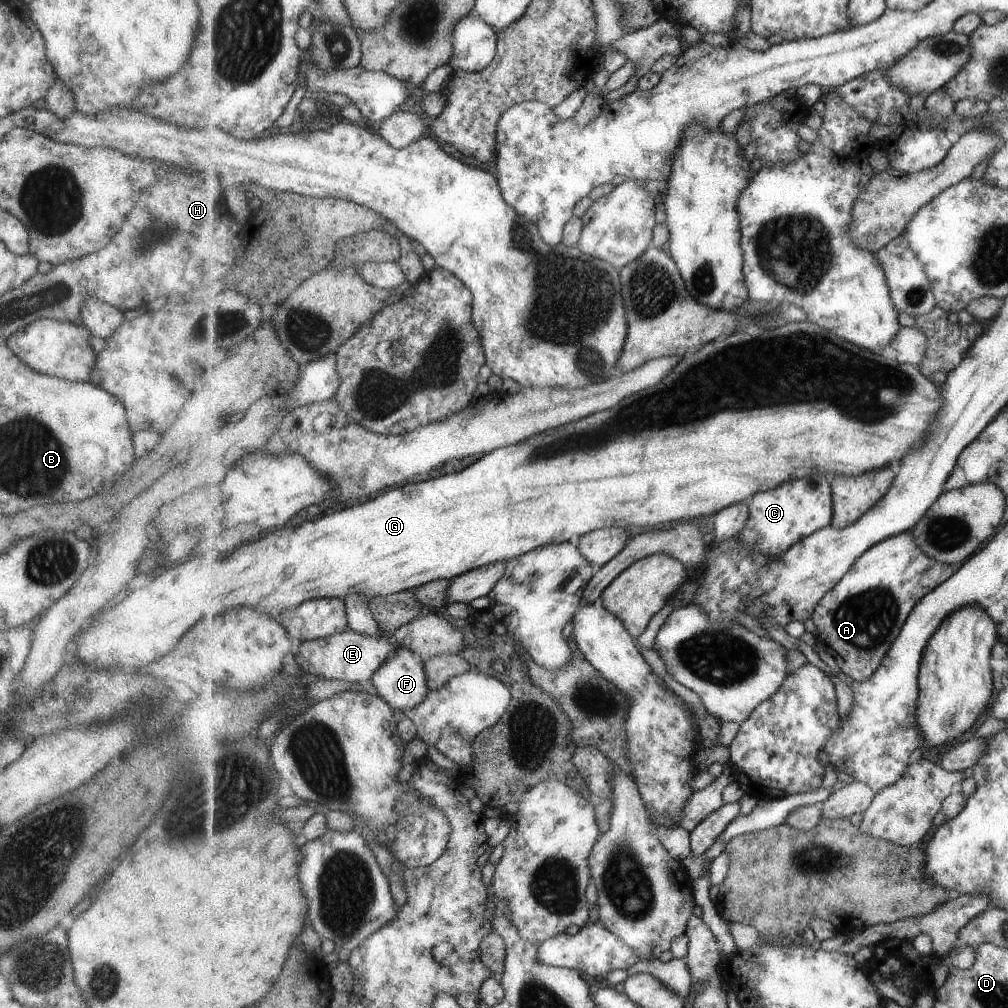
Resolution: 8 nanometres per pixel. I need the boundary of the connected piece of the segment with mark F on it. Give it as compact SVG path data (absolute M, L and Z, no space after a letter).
M409 648L395 650L395 654L379 668L378 672L372 677L371 683L377 694L382 697L399 715L405 711L419 707L430 694L428 686L428 675L426 672L426 661L415 654Z

